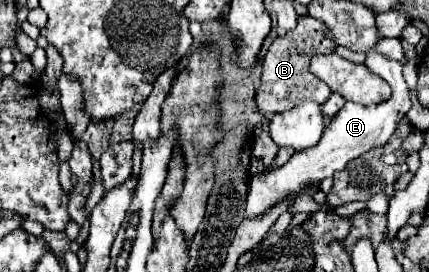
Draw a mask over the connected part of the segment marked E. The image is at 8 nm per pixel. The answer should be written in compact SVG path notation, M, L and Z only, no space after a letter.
M373 49L367 53L365 65L369 71L377 73L383 77L389 87L391 87L391 97L389 101L381 105L371 105L371 107L351 107L345 105L325 127L325 135L321 135L321 141L305 151L297 151L285 165L281 167L271 167L269 171L257 173L249 181L249 195L247 195L247 205L245 205L245 215L247 217L261 217L267 211L271 211L277 203L281 203L287 197L299 195L305 189L313 187L315 183L321 183L327 177L333 177L335 171L343 171L345 165L363 155L365 151L379 147L389 141L389 137L395 133L397 123L405 117L405 113L411 109L411 99L409 99L409 87L403 79L403 65L393 59L385 59L383 55L377 55Z

